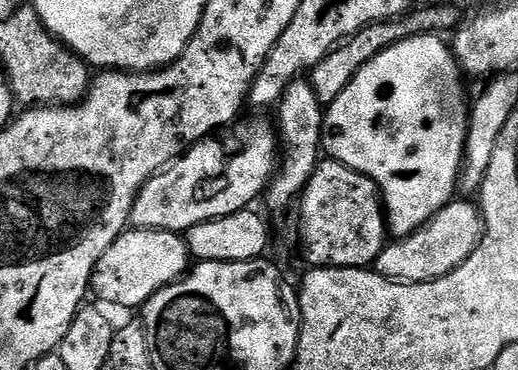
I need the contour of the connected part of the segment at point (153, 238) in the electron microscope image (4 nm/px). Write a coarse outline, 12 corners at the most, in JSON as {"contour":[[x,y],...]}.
{"contour":[[121,233],[92,278],[107,306],[141,310],[183,276],[177,233]]}

